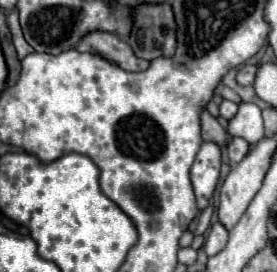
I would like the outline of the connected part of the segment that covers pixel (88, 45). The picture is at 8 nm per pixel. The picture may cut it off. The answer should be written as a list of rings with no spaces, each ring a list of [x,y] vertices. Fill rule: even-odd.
[[[100,30],[88,32],[78,42],[76,50],[100,54],[102,58],[118,64],[120,68],[124,68],[128,72],[144,72],[150,66],[146,60],[136,58],[132,54],[130,46],[124,40],[120,40],[116,34],[112,34],[112,32],[100,32]]]

